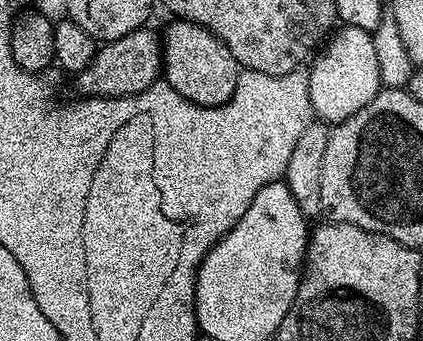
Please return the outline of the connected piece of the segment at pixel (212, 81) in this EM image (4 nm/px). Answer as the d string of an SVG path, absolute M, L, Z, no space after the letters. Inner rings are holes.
M174 19L163 31L163 80L183 98L204 108L218 108L235 94L239 75L237 59L219 38L190 20Z

